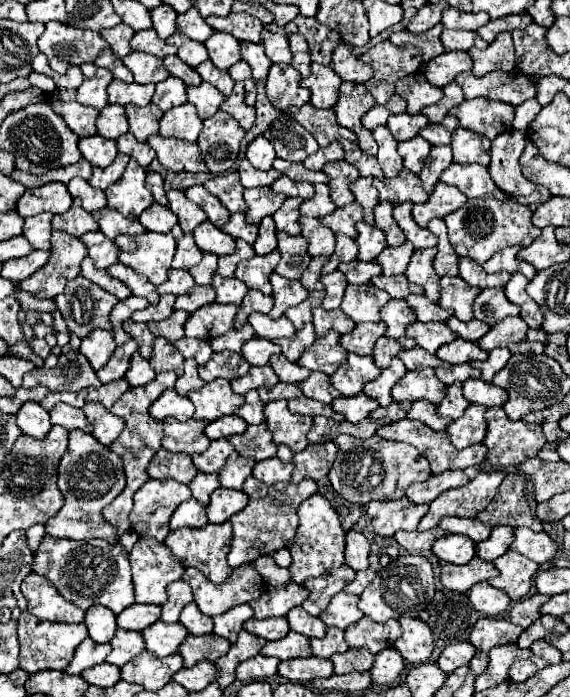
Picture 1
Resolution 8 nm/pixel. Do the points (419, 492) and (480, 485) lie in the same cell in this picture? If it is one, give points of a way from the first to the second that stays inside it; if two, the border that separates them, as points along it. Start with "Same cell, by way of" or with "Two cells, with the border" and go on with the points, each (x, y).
Two cells, with the border (429, 505), (435, 498), (439, 497), (439, 494), (453, 488), (460, 488), (467, 485), (470, 481)

